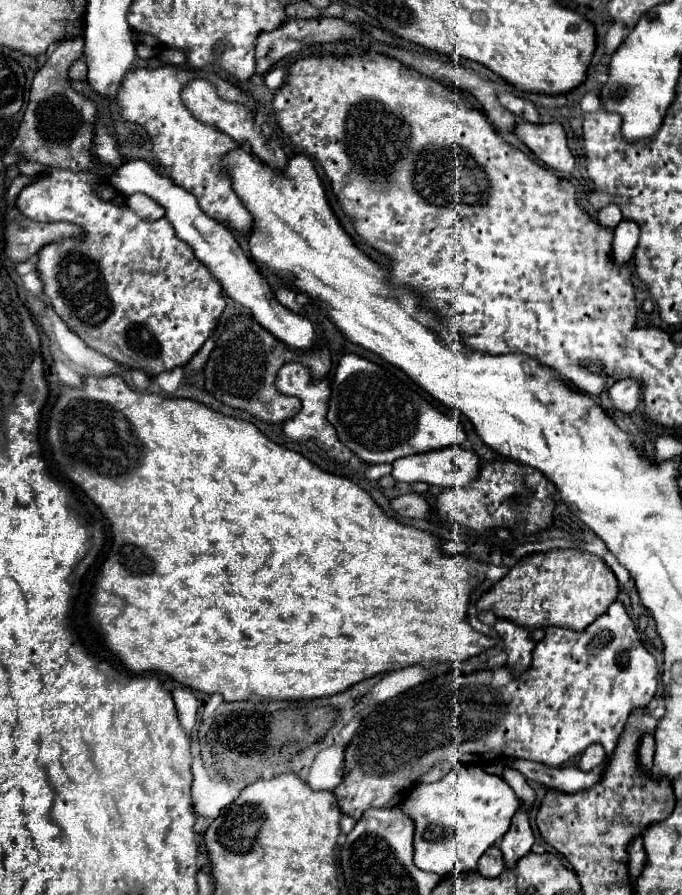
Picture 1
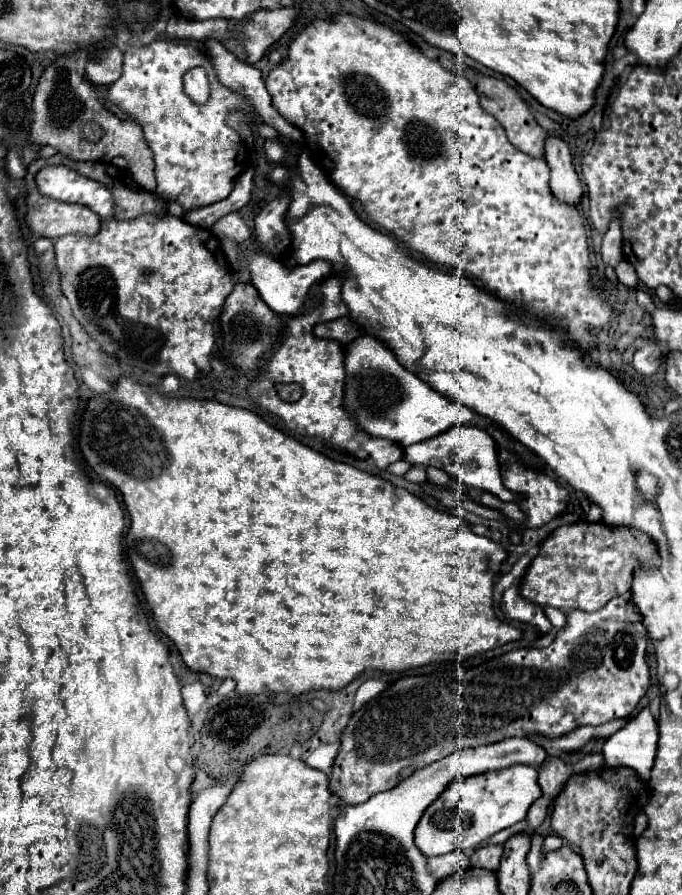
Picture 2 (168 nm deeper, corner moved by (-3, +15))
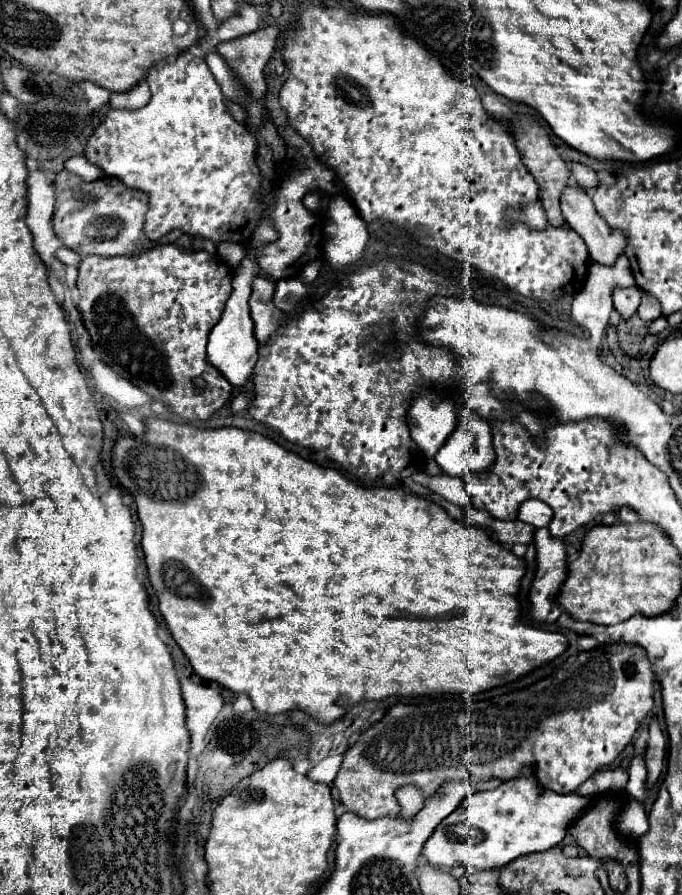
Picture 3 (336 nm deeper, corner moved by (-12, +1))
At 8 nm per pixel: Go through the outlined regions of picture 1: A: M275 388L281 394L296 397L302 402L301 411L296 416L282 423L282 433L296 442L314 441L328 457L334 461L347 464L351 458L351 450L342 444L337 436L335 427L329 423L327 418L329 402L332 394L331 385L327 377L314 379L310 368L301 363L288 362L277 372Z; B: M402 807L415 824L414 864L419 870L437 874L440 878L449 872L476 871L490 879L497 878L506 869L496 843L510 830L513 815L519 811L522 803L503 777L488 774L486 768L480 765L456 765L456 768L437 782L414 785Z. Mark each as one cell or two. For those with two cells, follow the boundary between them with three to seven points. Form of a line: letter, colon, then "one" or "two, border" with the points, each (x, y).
A: one
B: two, border (495, 845), (493, 844), (478, 859), (476, 870)

